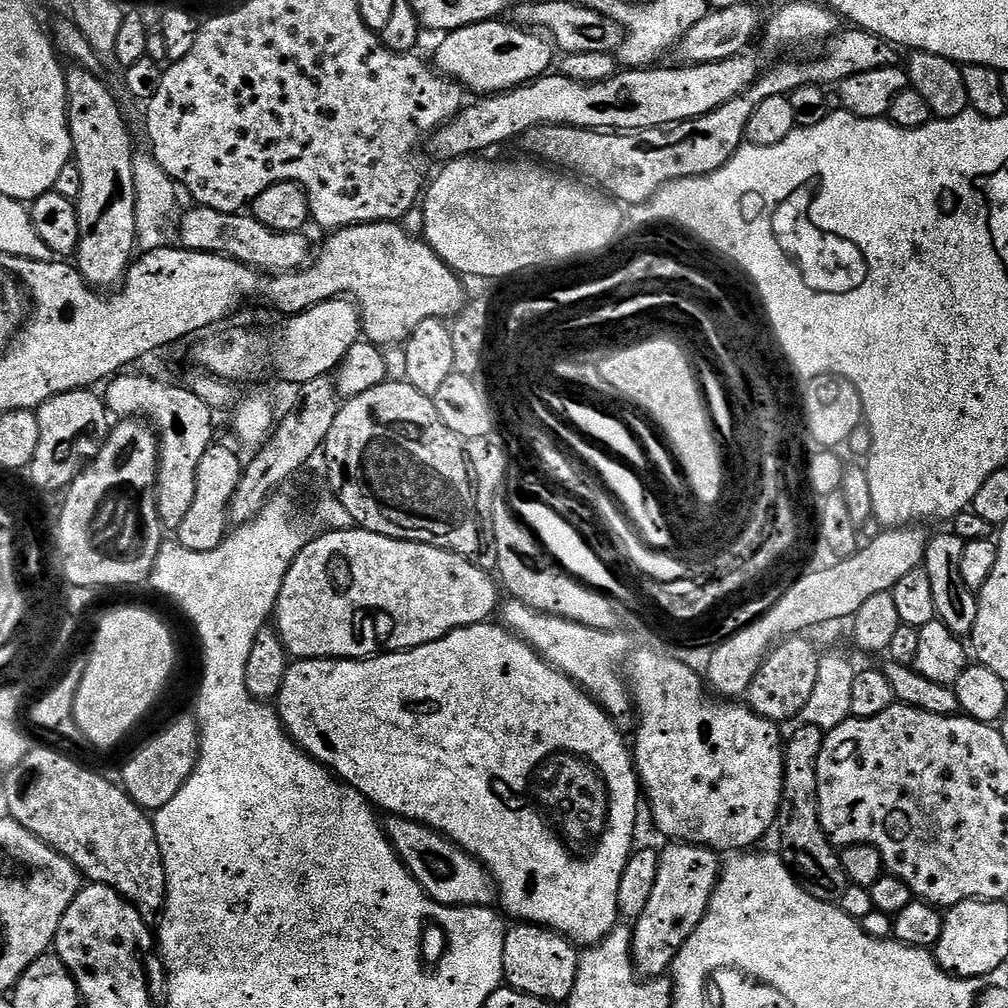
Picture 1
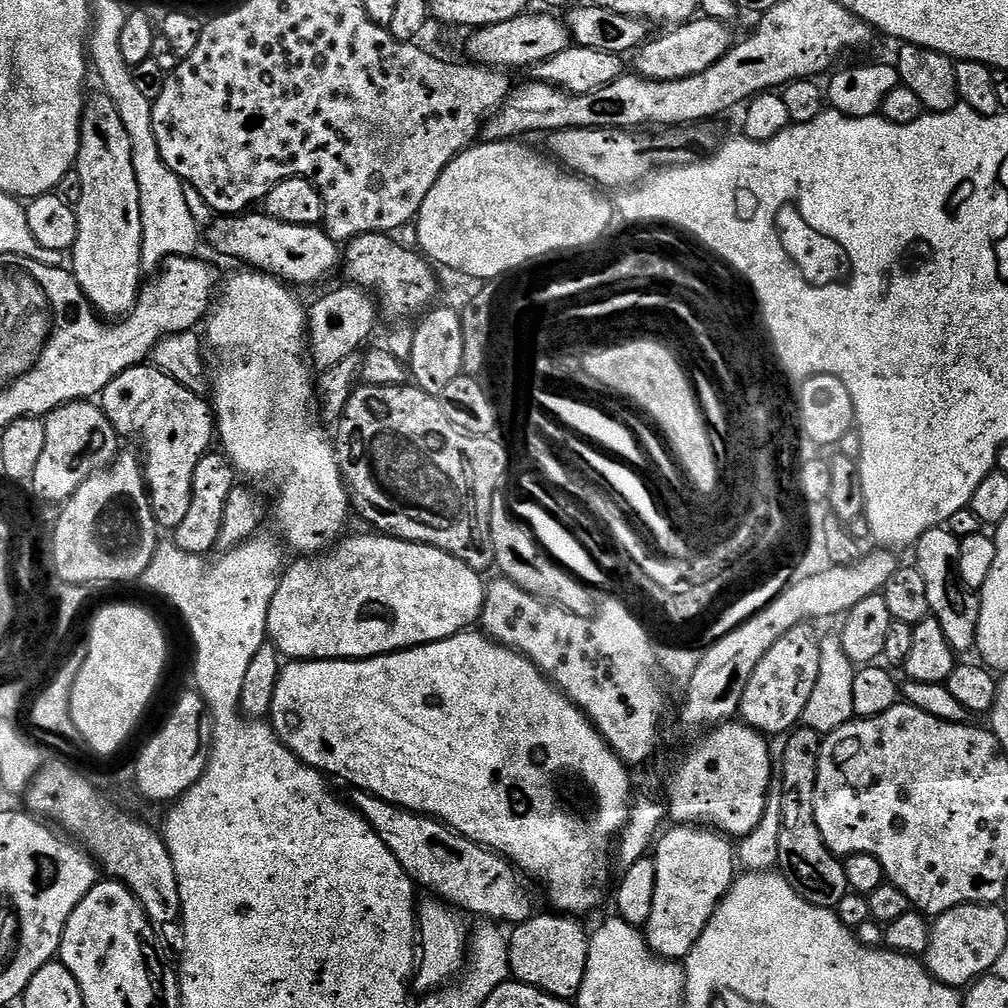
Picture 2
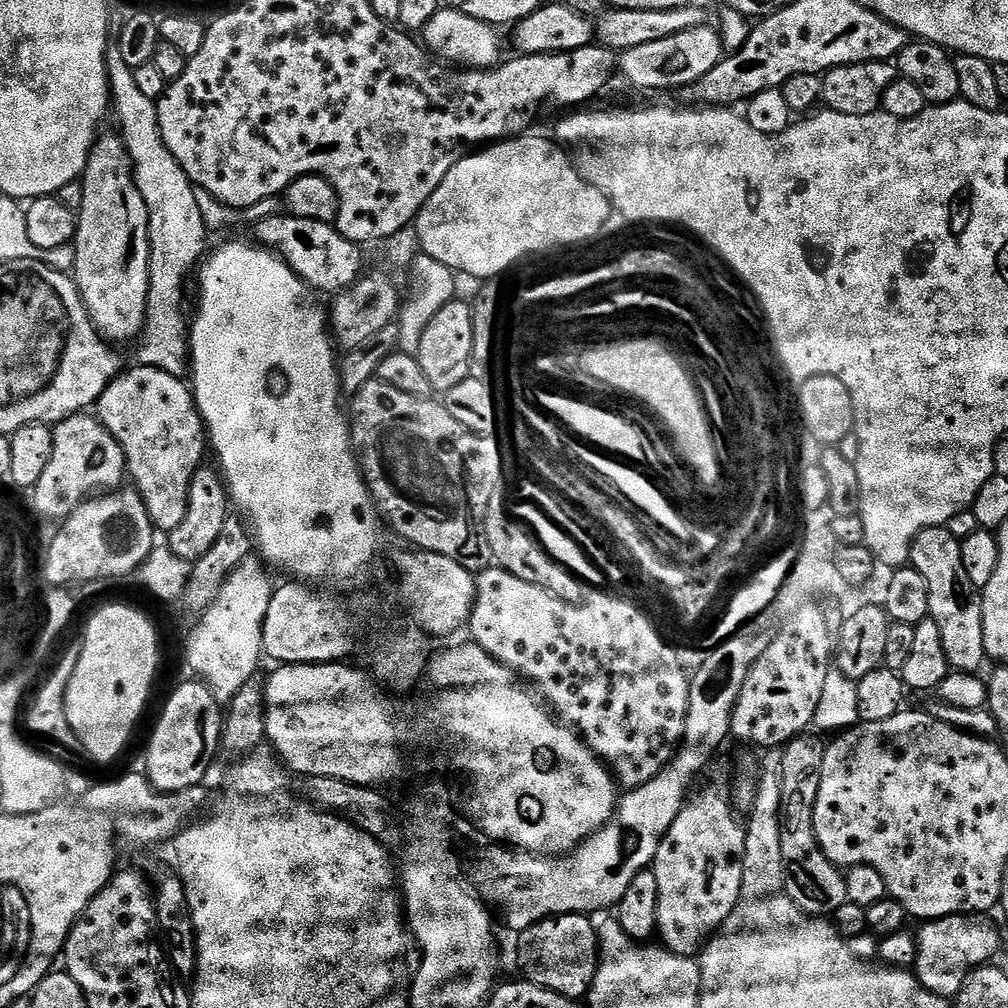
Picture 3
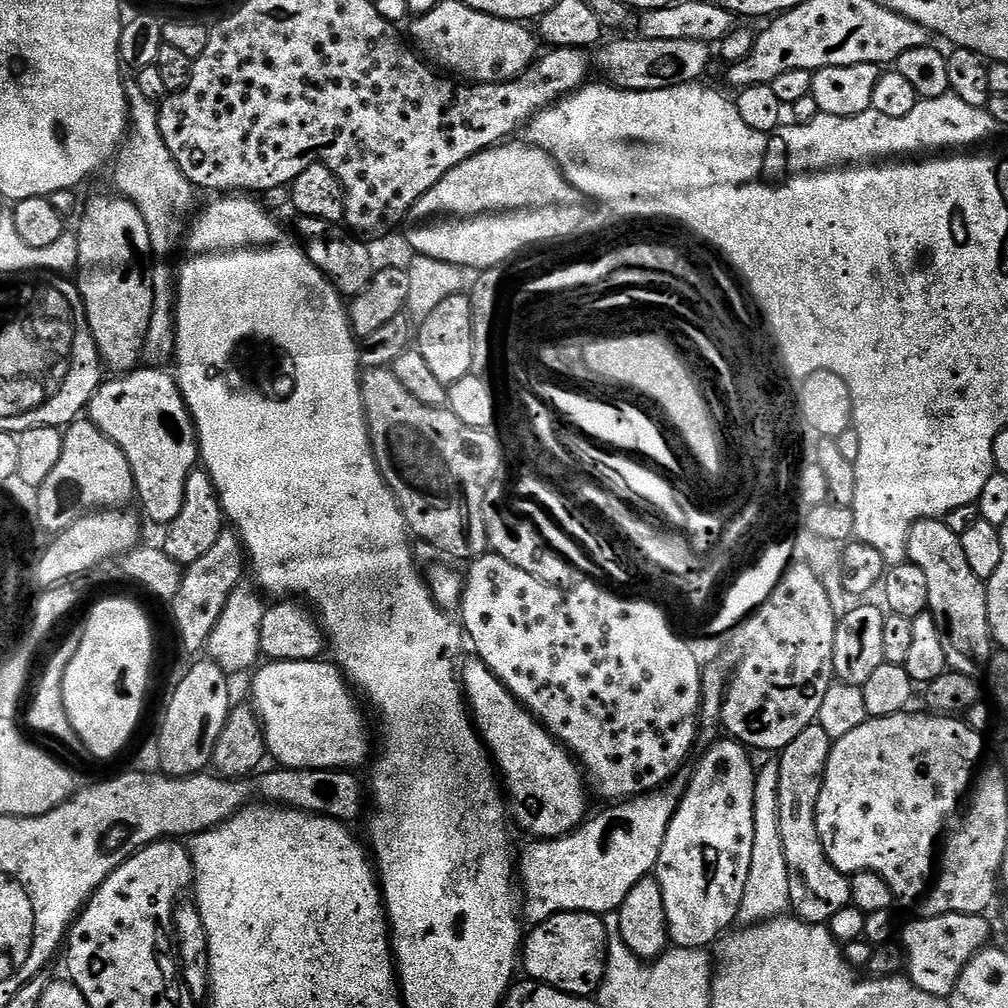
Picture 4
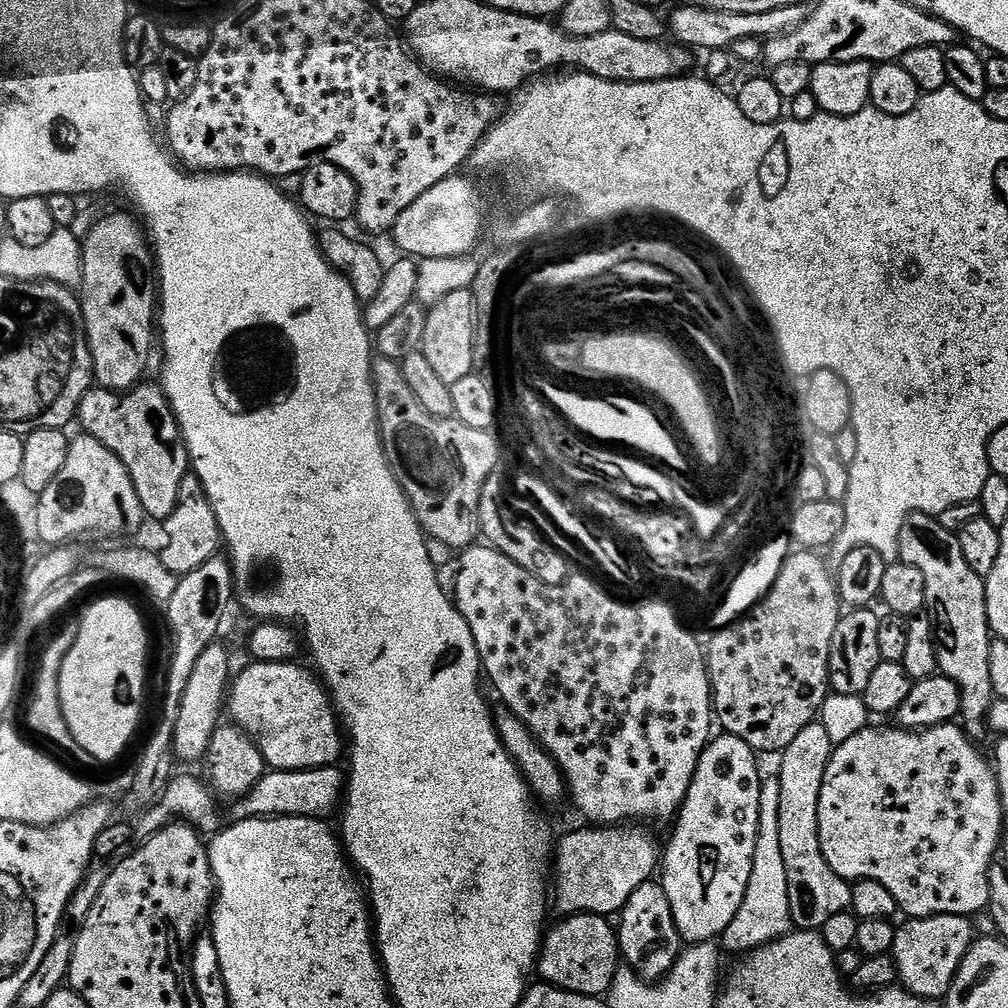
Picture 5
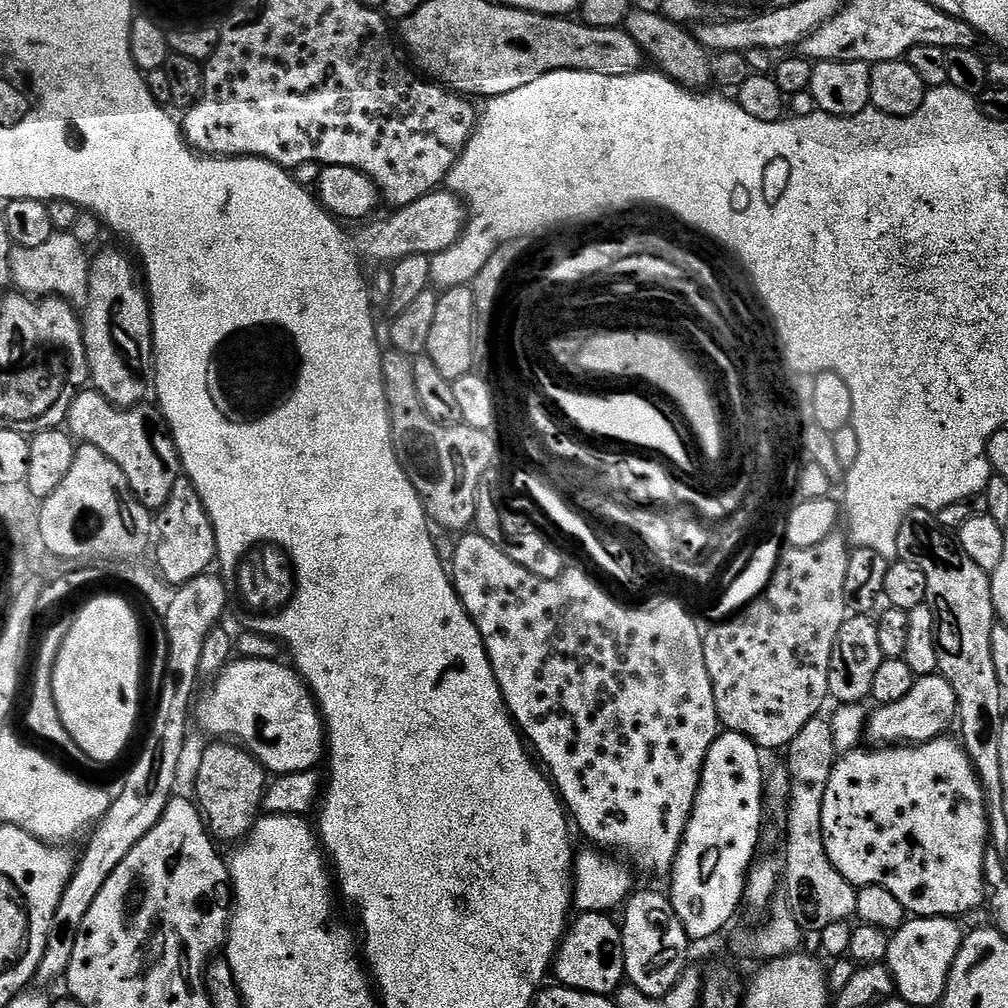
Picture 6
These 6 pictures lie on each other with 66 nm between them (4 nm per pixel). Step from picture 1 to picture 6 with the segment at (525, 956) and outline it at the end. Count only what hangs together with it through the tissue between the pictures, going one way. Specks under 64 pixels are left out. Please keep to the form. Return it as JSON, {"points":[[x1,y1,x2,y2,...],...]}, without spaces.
{"points":[[582,912,569,923,554,961,557,985,606,997,620,991,626,980,624,951,620,924,612,921,612,918,603,912]]}

